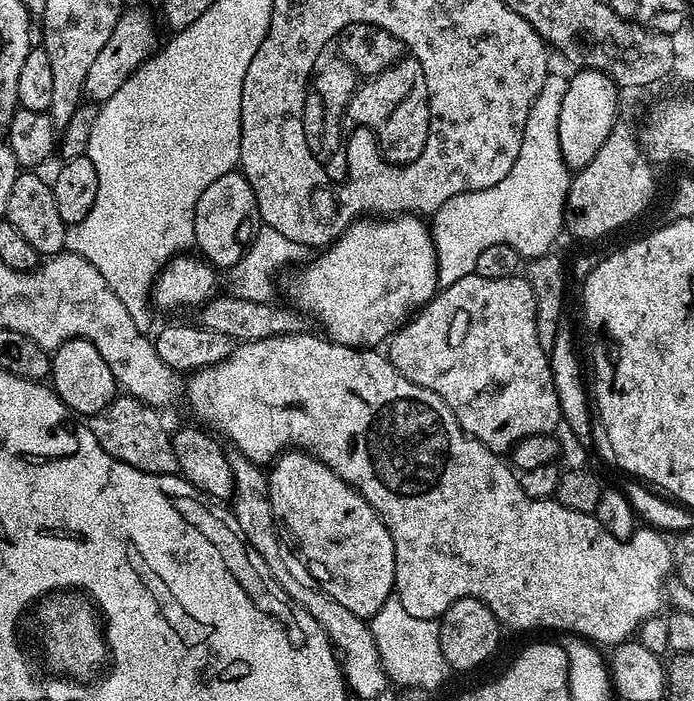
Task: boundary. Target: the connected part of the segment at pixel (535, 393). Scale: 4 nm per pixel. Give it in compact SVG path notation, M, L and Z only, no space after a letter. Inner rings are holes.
M475 274L466 278L458 278L449 288L440 288L436 295L415 313L407 322L400 325L392 333L386 344L386 355L391 364L396 367L409 380L442 398L446 406L454 414L454 418L462 426L462 430L468 436L473 436L478 442L482 442L490 451L497 454L507 453L519 440L527 436L533 436L539 432L545 434L555 433L556 427L561 427L562 419L558 400L558 390L555 389L549 364L549 353L542 350L538 342L538 330L536 329L536 295L530 286L530 282L523 275L515 274L504 278L484 278Z

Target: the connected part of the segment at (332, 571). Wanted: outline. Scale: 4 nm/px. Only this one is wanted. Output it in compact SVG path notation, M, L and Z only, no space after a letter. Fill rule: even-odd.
M289 450L280 453L272 461L266 475L268 501L276 515L276 523L294 548L296 543L295 551L308 567L310 575L316 579L317 585L324 588L330 598L342 602L342 606L346 606L346 610L353 614L365 618L378 614L378 610L393 595L396 587L394 542L379 514L368 505L366 498L362 498L362 494L354 491L346 481L338 478L338 474L334 474L334 470L330 470L330 466L326 466L309 452Z

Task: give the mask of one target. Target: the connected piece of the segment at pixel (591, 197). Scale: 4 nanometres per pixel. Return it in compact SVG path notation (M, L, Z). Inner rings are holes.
M624 122L614 125L606 142L602 142L602 150L598 150L598 154L594 154L594 158L590 158L590 162L571 177L566 205L567 231L572 231L580 240L596 240L599 236L630 223L635 216L642 215L656 192L656 176L652 173L651 166L653 167L638 139L637 129L632 129Z

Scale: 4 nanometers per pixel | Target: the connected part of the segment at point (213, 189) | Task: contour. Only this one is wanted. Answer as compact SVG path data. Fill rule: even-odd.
M239 170L227 172L222 174L222 178L210 182L202 198L198 198L198 206L194 210L195 247L213 268L230 270L243 258L252 243L254 226L260 223L258 202L254 198L254 190L250 190L250 182Z

